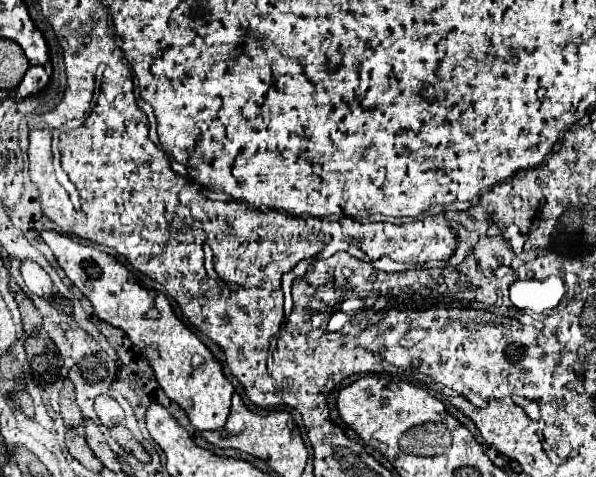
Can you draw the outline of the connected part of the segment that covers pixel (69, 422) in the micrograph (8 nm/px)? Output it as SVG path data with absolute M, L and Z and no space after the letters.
M64 378L64 386L62 386L62 392L60 392L60 414L62 414L68 428L74 428L76 434L84 436L84 416L82 416L78 404L76 404L74 386L68 378Z

